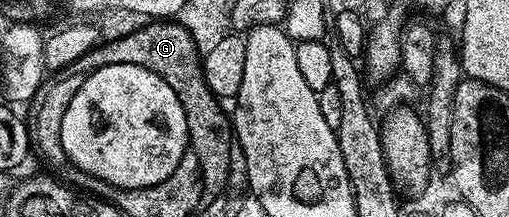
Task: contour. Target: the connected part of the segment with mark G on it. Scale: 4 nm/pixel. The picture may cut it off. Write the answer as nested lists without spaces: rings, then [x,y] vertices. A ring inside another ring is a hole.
[[[149,20],[138,30],[129,30],[122,38],[113,38],[110,42],[102,41],[88,50],[82,58],[75,60],[74,71],[92,72],[111,64],[135,64],[158,74],[179,96],[183,112],[187,116],[189,133],[189,150],[195,156],[197,167],[201,170],[201,188],[206,199],[219,196],[229,184],[231,152],[235,149],[233,124],[227,110],[224,110],[222,99],[216,98],[207,88],[203,76],[202,51],[187,28],[176,20]]]

